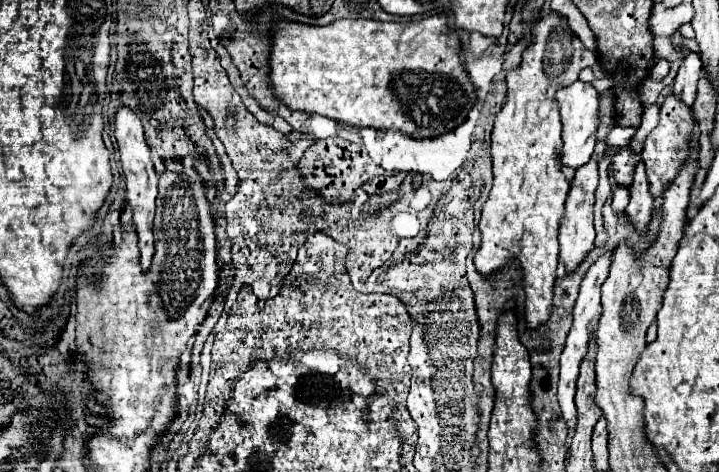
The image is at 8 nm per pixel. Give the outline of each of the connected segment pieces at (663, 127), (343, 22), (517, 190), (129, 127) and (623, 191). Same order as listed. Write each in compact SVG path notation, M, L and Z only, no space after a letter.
M675 95L667 97L661 105L661 121L659 125L649 133L645 145L643 145L643 151L641 151L641 157L643 157L643 163L645 163L645 171L647 171L647 181L649 181L649 193L653 195L653 213L659 213L661 207L663 207L663 191L665 191L665 185L669 185L681 165L689 159L689 139L693 135L693 117L691 117L691 109L687 105L683 105L681 101L677 101Z
M445 13L409 27L373 19L339 19L325 27L281 21L273 29L271 87L293 111L317 113L353 127L395 129L415 139L433 139L455 131L477 103L459 49L461 39L449 29Z
M549 13L541 19L537 15L533 23L533 43L525 49L523 61L517 69L507 73L507 103L495 117L493 129L493 187L489 199L483 203L481 221L477 229L481 231L481 247L473 257L477 273L489 279L495 271L503 269L507 261L517 259L523 271L523 289L525 289L525 327L537 329L539 325L547 323L551 309L553 309L553 285L555 285L555 269L557 269L557 235L559 225L563 219L563 205L569 193L569 183L563 171L557 167L555 153L563 149L561 141L561 119L559 119L559 105L555 93L561 87L571 85L577 81L581 69L591 67L597 63L597 55L583 47L583 43L573 35L567 27L567 19L559 17L557 13Z
M121 107L115 117L115 139L119 147L119 161L125 175L125 187L127 187L127 205L133 211L133 225L137 229L139 237L139 249L141 249L141 267L143 271L149 271L151 259L155 253L155 241L153 241L153 217L155 217L155 199L157 199L157 173L151 163L151 151L143 137L143 127L139 117L129 109Z
M615 187L613 195L611 195L611 205L615 209L617 215L625 213L625 207L629 203L629 189L627 187Z

